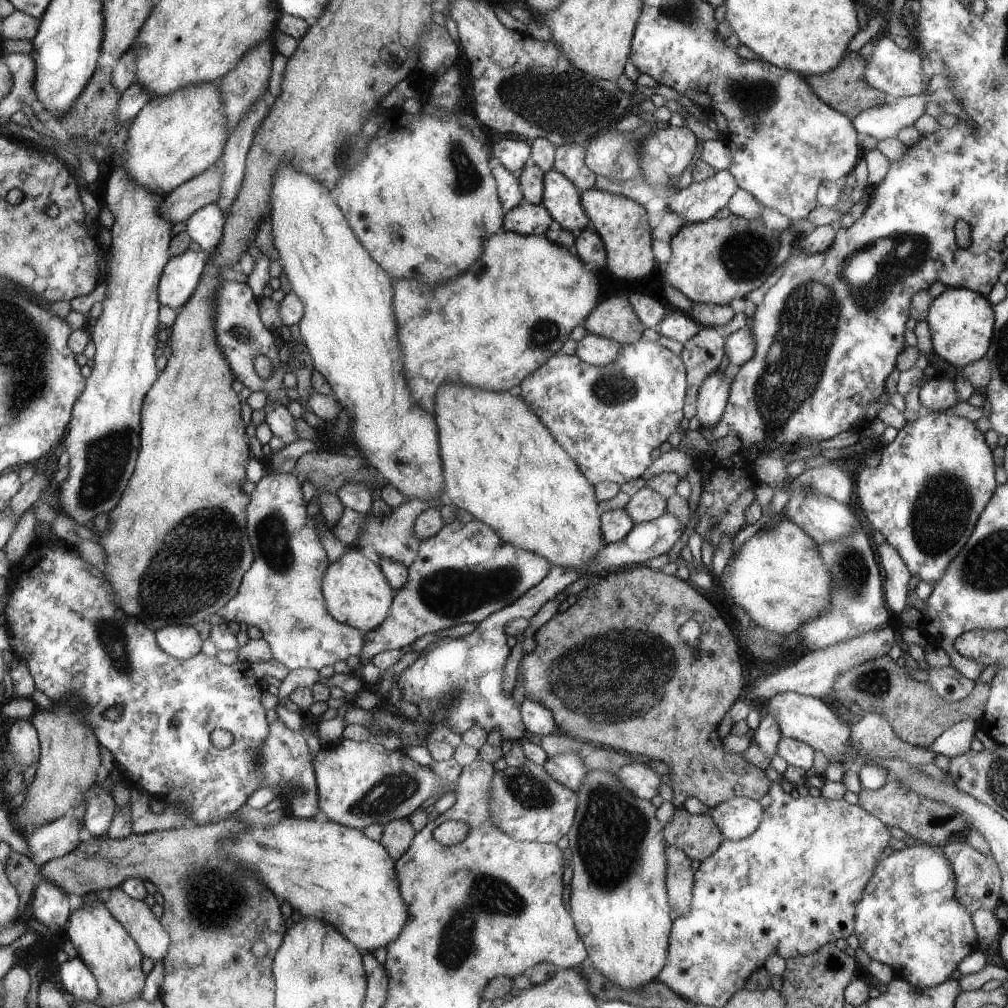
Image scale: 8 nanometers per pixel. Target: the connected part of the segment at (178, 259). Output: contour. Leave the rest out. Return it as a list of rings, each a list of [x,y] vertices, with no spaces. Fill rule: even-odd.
[[[188,249],[174,255],[165,267],[159,283],[159,301],[178,310],[197,290],[198,283],[209,263],[206,252]]]

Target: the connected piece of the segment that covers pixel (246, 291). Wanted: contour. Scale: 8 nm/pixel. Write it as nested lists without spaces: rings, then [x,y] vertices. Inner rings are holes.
[[[221,279],[221,290],[217,295],[217,339],[234,374],[245,387],[250,388],[252,392],[262,390],[268,400],[274,400],[277,404],[282,404],[287,408],[290,398],[286,393],[288,388],[282,379],[290,372],[290,369],[288,364],[286,366],[278,358],[278,340],[274,332],[264,326],[260,312],[258,312],[258,300],[253,290],[250,290],[248,283]],[[260,354],[268,356],[274,364],[274,373],[266,380],[260,378],[254,369],[254,359]]]

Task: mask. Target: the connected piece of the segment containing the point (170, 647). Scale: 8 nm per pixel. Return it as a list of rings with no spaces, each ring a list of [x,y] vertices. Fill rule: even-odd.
[[[166,625],[156,631],[156,639],[163,650],[180,660],[196,656],[202,646],[198,631],[184,625]]]

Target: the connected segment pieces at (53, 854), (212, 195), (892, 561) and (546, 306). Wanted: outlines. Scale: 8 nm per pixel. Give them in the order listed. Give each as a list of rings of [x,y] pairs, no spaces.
[[[71,812],[53,823],[30,828],[22,834],[28,844],[28,858],[41,867],[45,862],[71,853],[81,842],[83,822]]]
[[[223,165],[208,167],[200,175],[176,187],[159,209],[173,226],[190,218],[194,212],[210,203],[216,203],[221,195]]]
[[[883,541],[878,546],[878,560],[881,560],[882,572],[885,572],[885,599],[889,604],[890,612],[896,617],[909,604],[909,580],[912,576],[910,569],[897,550],[888,541]]]
[[[504,227],[496,234],[486,238],[482,260],[478,260],[478,264],[474,264],[474,268],[470,268],[470,272],[466,272],[466,276],[462,276],[462,278],[452,279],[435,287],[431,287],[429,284],[423,283],[418,279],[393,278],[393,280],[395,282],[393,300],[399,326],[399,334],[397,337],[401,342],[403,365],[406,368],[410,368],[410,384],[414,384],[414,392],[412,392],[414,394],[414,400],[418,400],[418,404],[424,404],[423,409],[426,409],[432,414],[437,392],[440,391],[441,386],[445,382],[448,382],[448,380],[474,385],[478,388],[490,389],[491,391],[510,390],[510,388],[514,388],[514,386],[520,384],[522,380],[532,375],[538,367],[541,367],[552,356],[560,352],[564,341],[570,338],[570,333],[573,331],[573,328],[578,326],[580,322],[586,320],[598,308],[600,290],[602,290],[600,288],[600,278],[596,276],[596,272],[586,270],[583,260],[577,253],[571,253],[569,248],[551,241],[545,234],[522,235],[521,233],[510,232],[504,229]]]

